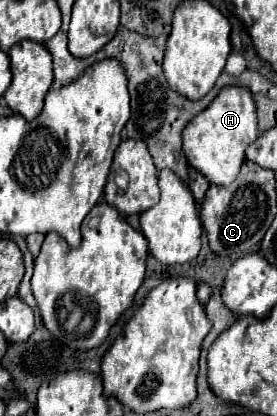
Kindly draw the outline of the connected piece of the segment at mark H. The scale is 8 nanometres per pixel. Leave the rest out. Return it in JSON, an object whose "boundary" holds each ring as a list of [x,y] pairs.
{"boundary":[[[224,87],[216,99],[200,111],[184,127],[184,153],[190,167],[196,167],[210,183],[230,185],[240,165],[244,163],[246,147],[256,141],[258,123],[256,123],[256,103],[248,87]]]}

